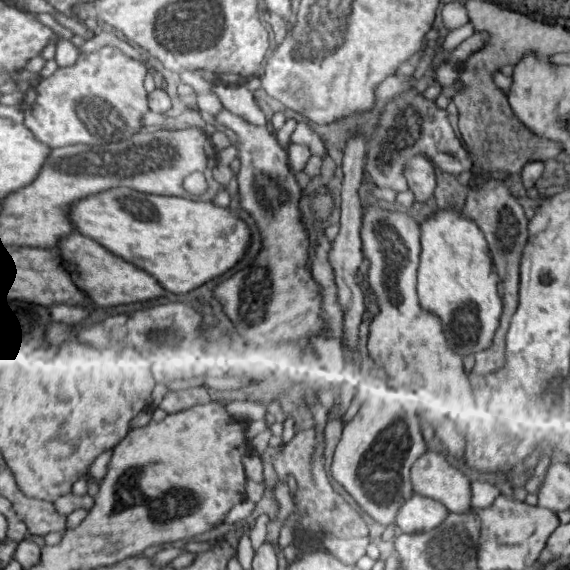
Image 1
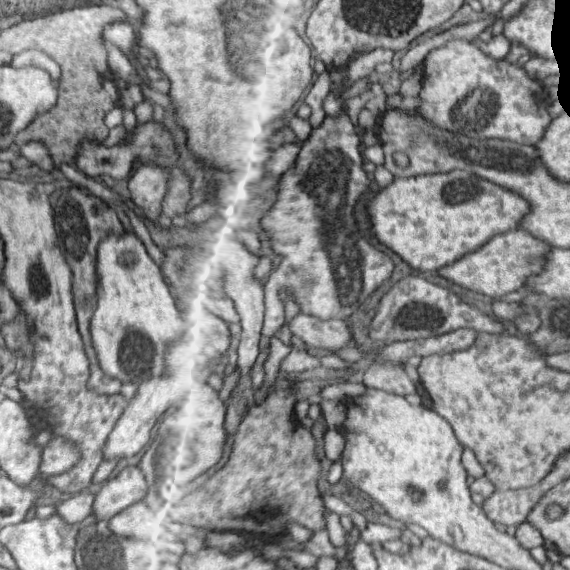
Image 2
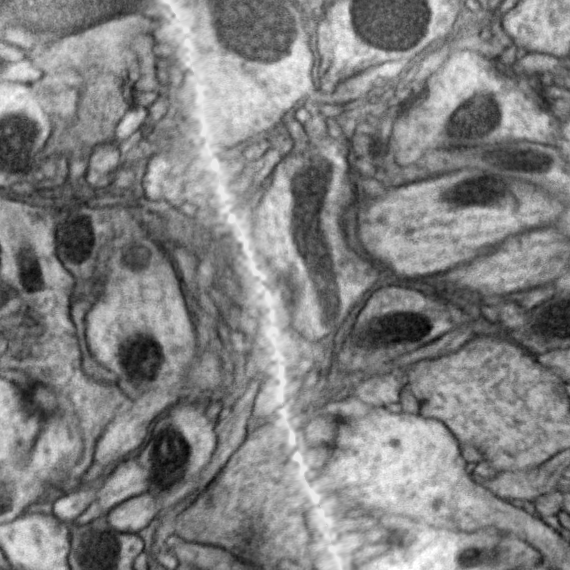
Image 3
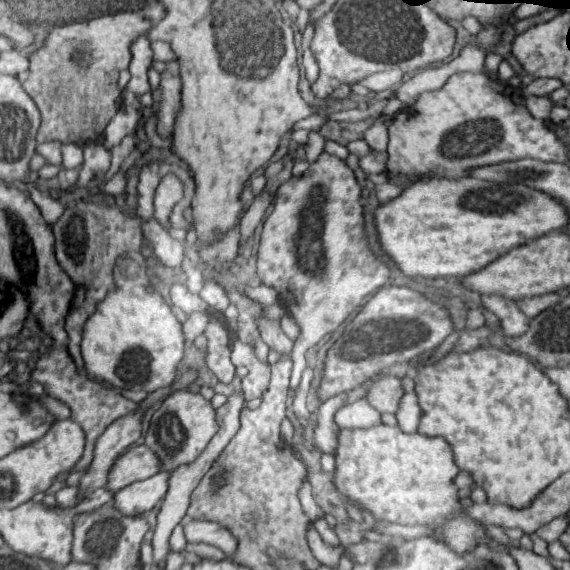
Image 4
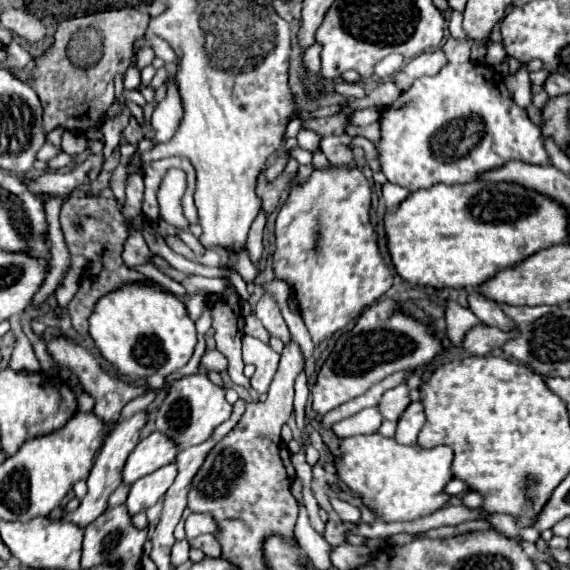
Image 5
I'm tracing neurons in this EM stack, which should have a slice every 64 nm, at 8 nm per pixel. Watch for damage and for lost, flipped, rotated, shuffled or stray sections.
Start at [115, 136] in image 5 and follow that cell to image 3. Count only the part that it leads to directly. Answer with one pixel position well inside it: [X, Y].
[130, 123]

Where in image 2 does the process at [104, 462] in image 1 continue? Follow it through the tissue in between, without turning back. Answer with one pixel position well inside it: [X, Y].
[469, 460]

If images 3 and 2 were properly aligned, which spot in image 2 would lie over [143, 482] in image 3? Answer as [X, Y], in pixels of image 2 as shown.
[147, 487]

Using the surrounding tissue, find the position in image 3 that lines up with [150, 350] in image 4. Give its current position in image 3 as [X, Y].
[161, 349]

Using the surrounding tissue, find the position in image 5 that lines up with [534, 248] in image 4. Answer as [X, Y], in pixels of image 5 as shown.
[525, 261]

